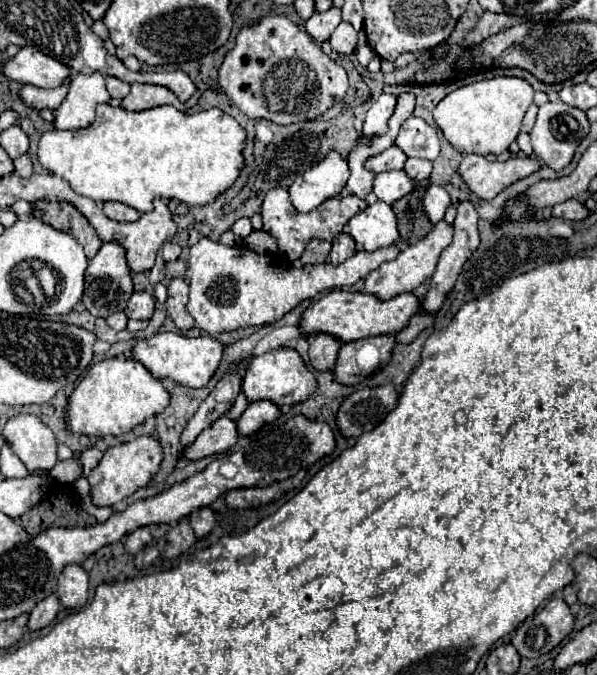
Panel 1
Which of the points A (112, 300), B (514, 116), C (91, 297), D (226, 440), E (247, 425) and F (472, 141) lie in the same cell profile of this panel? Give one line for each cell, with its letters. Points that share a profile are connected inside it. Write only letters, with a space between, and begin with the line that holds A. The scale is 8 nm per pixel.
A C
B F
D
E

